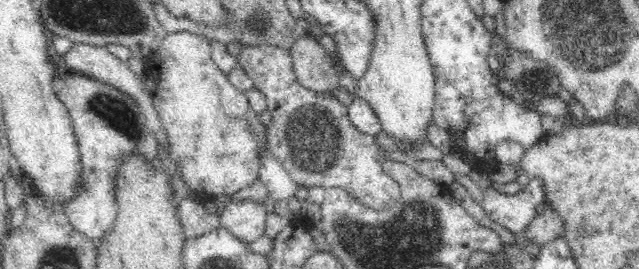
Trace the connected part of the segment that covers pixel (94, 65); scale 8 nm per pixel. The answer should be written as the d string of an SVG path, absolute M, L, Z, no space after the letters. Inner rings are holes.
M84 43L74 44L72 49L58 61L63 67L63 72L84 74L94 80L108 84L108 86L120 90L128 98L132 98L138 104L141 114L145 116L147 125L150 125L152 132L158 135L160 143L166 143L165 131L160 129L160 116L156 113L155 105L152 104L152 97L148 95L147 89L144 88L142 79L131 71L127 63L112 56L106 47L92 46ZM152 122L154 122L154 125L152 125Z

